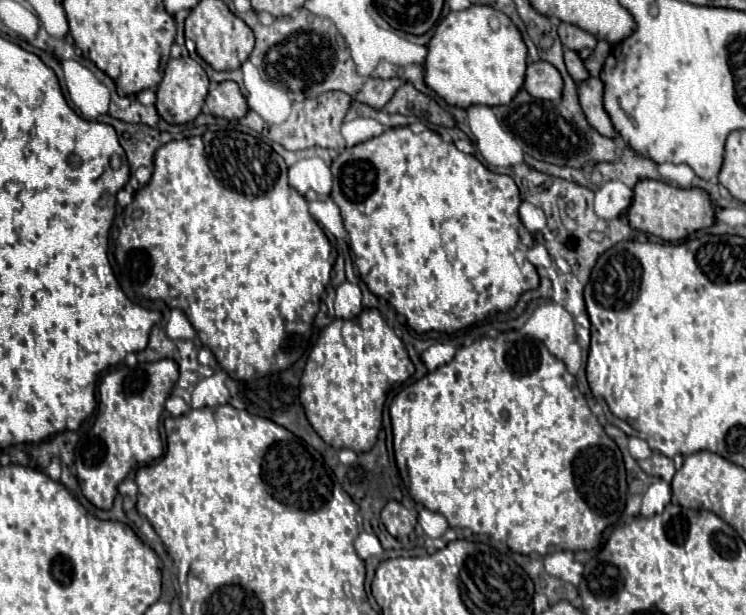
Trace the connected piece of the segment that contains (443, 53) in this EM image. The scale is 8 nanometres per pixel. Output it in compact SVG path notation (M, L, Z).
M471 6L445 16L427 44L427 50L425 84L451 106L509 104L523 88L527 46L509 16L491 6Z

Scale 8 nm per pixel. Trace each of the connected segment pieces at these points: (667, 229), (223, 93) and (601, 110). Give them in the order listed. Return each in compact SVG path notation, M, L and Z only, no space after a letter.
M643 178L633 188L633 200L631 200L627 218L629 218L629 226L635 230L655 234L669 242L679 242L687 238L689 234L693 234L695 230L711 226L713 214L715 214L715 206L711 204L709 196L703 190L699 188L685 190L685 188L677 188L661 180Z
M231 80L215 84L207 94L207 108L213 116L221 118L243 118L247 114L247 102L239 86Z
M589 78L583 84L579 84L579 102L581 102L581 108L583 108L589 124L593 124L593 128L597 128L597 132L601 132L607 138L619 136L619 132L613 128L613 122L603 106L601 78Z

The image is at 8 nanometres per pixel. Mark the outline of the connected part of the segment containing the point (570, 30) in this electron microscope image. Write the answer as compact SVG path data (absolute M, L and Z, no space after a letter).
M561 22L559 24L559 38L563 42L563 46L579 52L583 48L595 48L597 44L597 38L573 24L567 24L567 22Z

